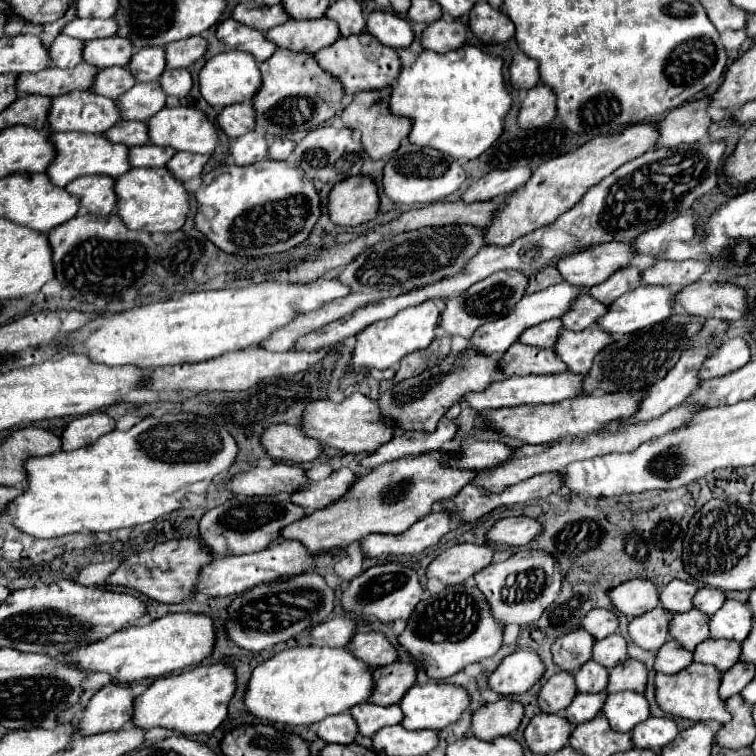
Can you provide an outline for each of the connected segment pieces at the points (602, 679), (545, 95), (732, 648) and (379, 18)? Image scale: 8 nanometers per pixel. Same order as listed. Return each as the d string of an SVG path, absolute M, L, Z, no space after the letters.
M589 660L587 664L581 666L581 670L575 674L575 684L577 684L577 692L583 694L597 694L605 690L609 672L607 668L603 668L601 664L595 664L593 660Z
M543 84L531 88L521 102L521 110L517 114L517 122L521 128L539 128L549 124L555 118L555 100L553 92Z
M705 640L697 644L693 652L693 662L713 664L719 672L729 670L741 654L741 644L735 640Z
M391 12L369 14L367 32L389 48L405 48L413 42L413 32L411 32L409 22Z

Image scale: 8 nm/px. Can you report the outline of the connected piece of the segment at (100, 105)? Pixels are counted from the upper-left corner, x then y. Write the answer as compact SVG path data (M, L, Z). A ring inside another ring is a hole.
M89 90L57 96L49 108L51 132L93 132L101 134L119 120L117 104Z

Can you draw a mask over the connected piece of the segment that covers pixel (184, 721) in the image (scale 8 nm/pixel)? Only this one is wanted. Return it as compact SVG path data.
M213 664L213 666L199 666L195 670L183 672L183 674L171 674L165 678L157 678L143 694L139 694L133 700L133 718L131 724L141 730L151 730L151 728L167 728L167 730L177 730L181 734L193 736L193 734L211 734L227 716L227 704L235 692L235 674L233 668L225 664Z

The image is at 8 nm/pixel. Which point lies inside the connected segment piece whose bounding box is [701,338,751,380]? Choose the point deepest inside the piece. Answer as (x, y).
(735, 353)

